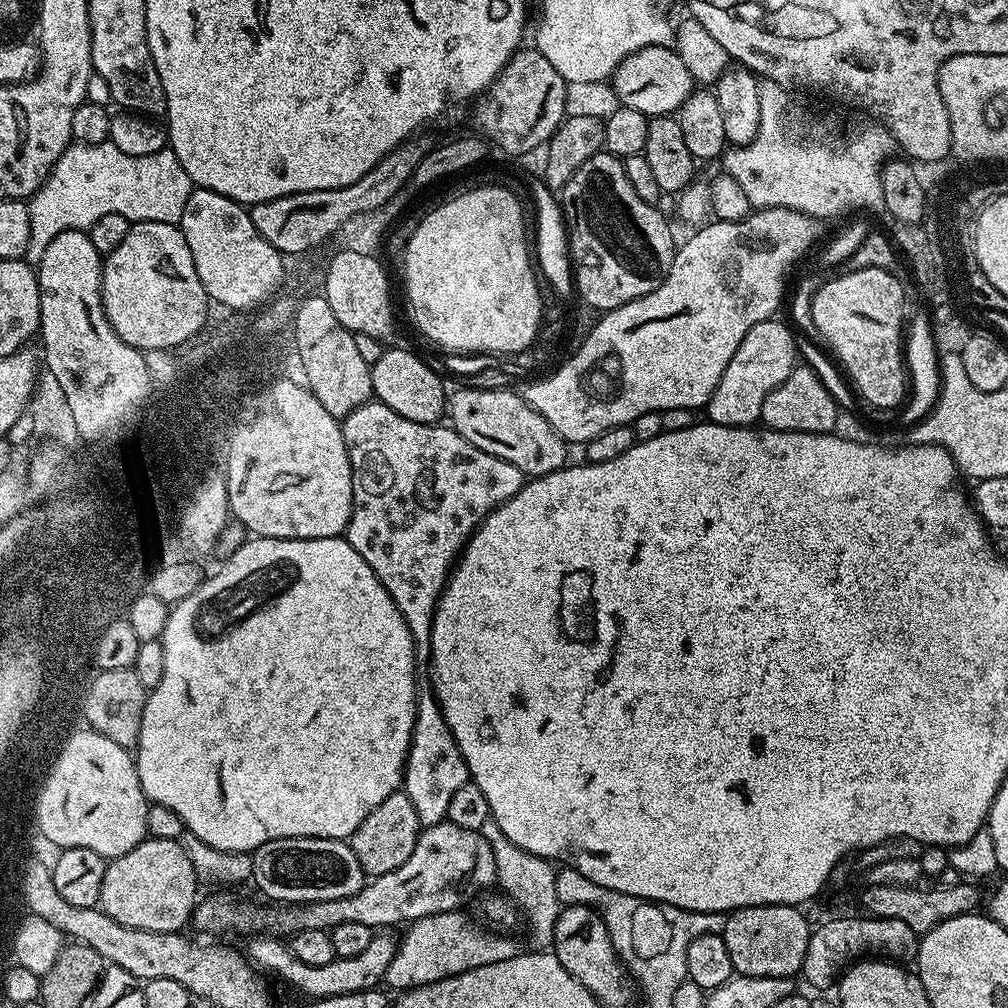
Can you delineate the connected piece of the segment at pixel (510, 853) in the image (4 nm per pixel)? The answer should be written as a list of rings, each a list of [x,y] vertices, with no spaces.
[[[487,820],[482,822],[480,833],[490,842],[492,853],[496,856],[496,879],[504,880],[503,891],[518,905],[519,911],[528,919],[528,940],[533,949],[548,950],[552,947],[554,926],[558,922],[561,904],[555,889],[555,876],[557,869],[553,861],[543,860],[541,856],[530,854],[522,850],[522,846],[514,846],[506,834],[498,826],[498,822]]]

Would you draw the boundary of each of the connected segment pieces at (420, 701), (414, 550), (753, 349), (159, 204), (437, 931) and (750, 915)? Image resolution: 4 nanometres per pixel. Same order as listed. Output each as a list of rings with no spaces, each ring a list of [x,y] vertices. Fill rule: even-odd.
[[[421,691],[416,701],[414,730],[408,757],[404,763],[404,779],[402,781],[402,790],[410,798],[410,802],[414,802],[414,810],[418,814],[421,825],[445,823],[450,810],[450,798],[454,798],[454,793],[457,790],[462,790],[462,786],[469,783],[469,780],[468,767],[458,750],[458,742],[454,742],[454,734],[442,714],[439,702],[431,691]]]
[[[369,402],[355,408],[349,416],[343,417],[342,427],[352,467],[352,513],[346,529],[346,539],[350,542],[350,546],[354,546],[354,550],[358,550],[358,554],[362,554],[362,558],[368,563],[370,570],[374,570],[374,574],[380,579],[382,586],[398,606],[412,635],[412,645],[416,651],[416,667],[420,670],[427,669],[432,662],[432,613],[436,611],[436,601],[440,599],[440,594],[448,582],[454,565],[459,561],[464,547],[468,545],[468,539],[476,533],[476,527],[499,504],[504,504],[510,498],[514,498],[514,494],[518,494],[518,490],[526,482],[525,474],[522,470],[518,470],[518,466],[506,462],[502,458],[494,458],[494,454],[486,454],[486,450],[478,450],[478,446],[466,442],[466,438],[459,436],[451,426],[445,426],[440,422],[435,424],[410,422],[406,418],[402,418],[402,414],[390,410],[390,406],[379,402]]]
[[[780,318],[763,320],[748,331],[746,338],[742,338],[738,350],[734,350],[734,358],[730,358],[730,366],[726,366],[726,374],[722,374],[714,394],[707,402],[707,419],[711,423],[747,428],[759,421],[766,394],[782,386],[782,382],[790,378],[792,369],[798,364],[793,329],[785,324]]]
[[[111,142],[103,144],[78,144],[73,143],[58,158],[58,162],[52,168],[52,172],[44,179],[44,185],[38,189],[28,200],[30,210],[30,246],[26,257],[29,264],[39,265],[42,254],[50,242],[58,234],[66,230],[78,230],[83,232],[94,226],[98,218],[105,214],[122,214],[130,222],[166,222],[179,225],[182,218],[182,210],[186,210],[186,202],[193,190],[192,179],[186,170],[182,170],[182,162],[173,154],[171,147],[166,146],[154,154],[142,154],[131,156],[122,154],[118,146]]]
[[[464,914],[427,916],[411,921],[407,925],[408,933],[405,934],[404,941],[401,939],[397,945],[394,962],[386,966],[383,983],[392,988],[400,988],[399,990],[421,988],[466,970],[474,970],[478,966],[490,966],[490,962],[506,962],[506,958],[518,955],[518,947],[508,937],[511,935],[487,927],[479,928],[460,915]]]
[[[763,904],[738,908],[731,913],[722,933],[730,950],[733,973],[742,976],[790,976],[801,971],[810,935],[808,920],[791,904]]]

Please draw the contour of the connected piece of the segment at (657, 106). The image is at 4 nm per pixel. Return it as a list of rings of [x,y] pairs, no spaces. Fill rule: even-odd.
[[[650,46],[630,54],[616,68],[610,83],[619,96],[623,107],[638,110],[643,116],[649,118],[679,113],[680,108],[686,102],[686,98],[692,95],[694,91],[694,81],[690,70],[686,70],[686,62],[682,62],[682,58],[676,52],[675,47],[672,46]]]

